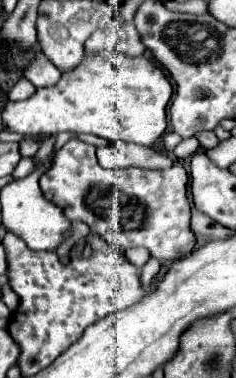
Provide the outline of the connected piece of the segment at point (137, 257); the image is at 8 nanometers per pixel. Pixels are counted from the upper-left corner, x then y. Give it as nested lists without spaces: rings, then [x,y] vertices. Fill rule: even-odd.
[[[129,248],[129,250],[125,250],[125,256],[129,258],[129,262],[131,264],[135,264],[137,268],[141,268],[151,256],[149,256],[149,250],[145,250],[145,248]]]

